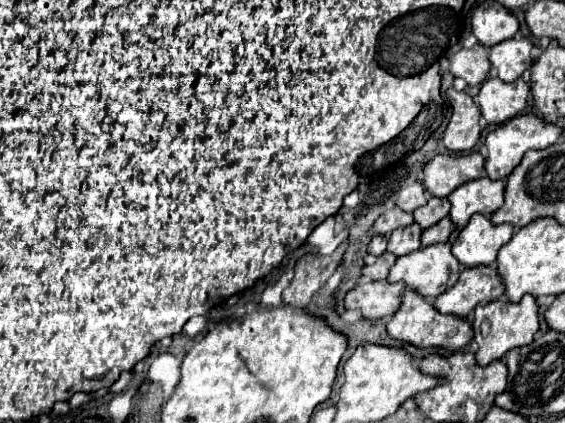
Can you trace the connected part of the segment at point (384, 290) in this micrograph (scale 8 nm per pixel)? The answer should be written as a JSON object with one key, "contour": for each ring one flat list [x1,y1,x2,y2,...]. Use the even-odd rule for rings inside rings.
{"contour":[[372,280,354,290,350,290,344,298,346,310,360,308,364,318,386,318,394,314,398,308,398,300,402,298,406,284,390,284]]}

